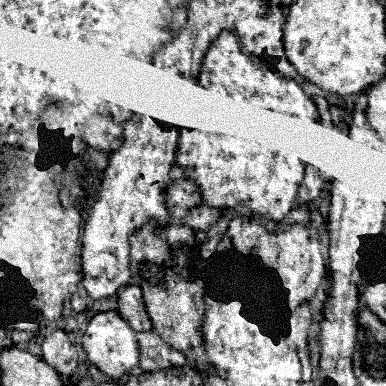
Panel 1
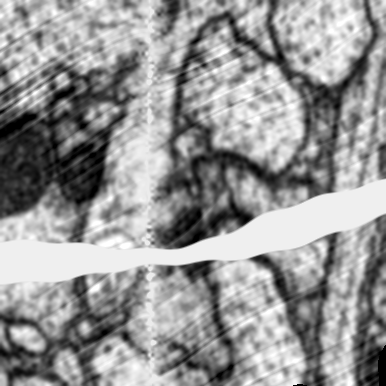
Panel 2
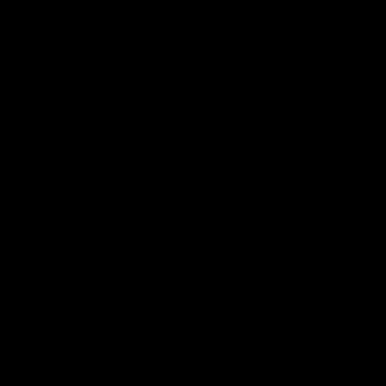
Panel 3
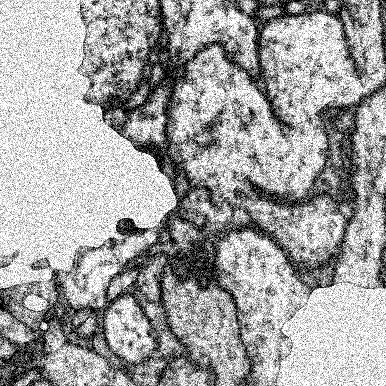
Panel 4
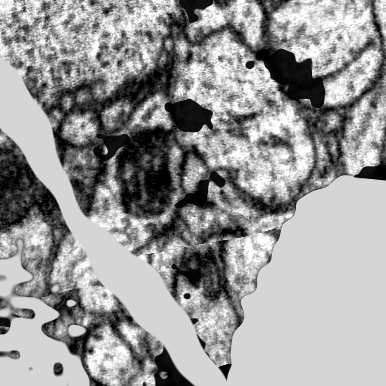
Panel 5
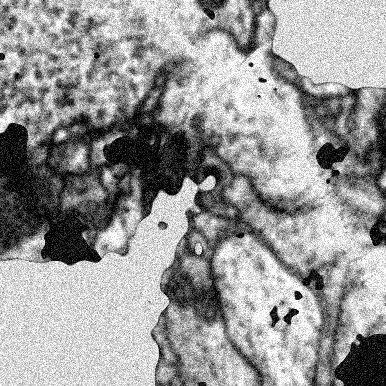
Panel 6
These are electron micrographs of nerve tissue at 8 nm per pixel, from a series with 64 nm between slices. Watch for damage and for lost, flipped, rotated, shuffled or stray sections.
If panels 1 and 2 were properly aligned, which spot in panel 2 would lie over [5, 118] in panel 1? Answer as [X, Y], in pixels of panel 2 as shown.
[14, 84]

